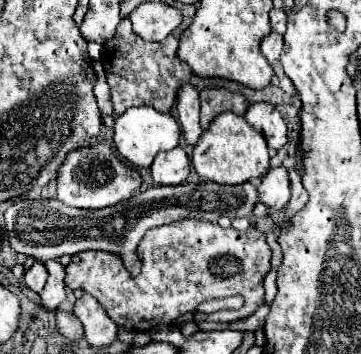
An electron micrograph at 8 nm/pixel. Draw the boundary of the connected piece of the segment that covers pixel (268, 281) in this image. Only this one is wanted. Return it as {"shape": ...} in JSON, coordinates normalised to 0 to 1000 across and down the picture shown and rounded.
{"shape":[[[751,763],[751,768],[734,780],[734,859],[751,859],[751,847],[762,842],[762,819],[767,819],[767,808],[762,808],[762,780],[767,780],[762,763]]]}

